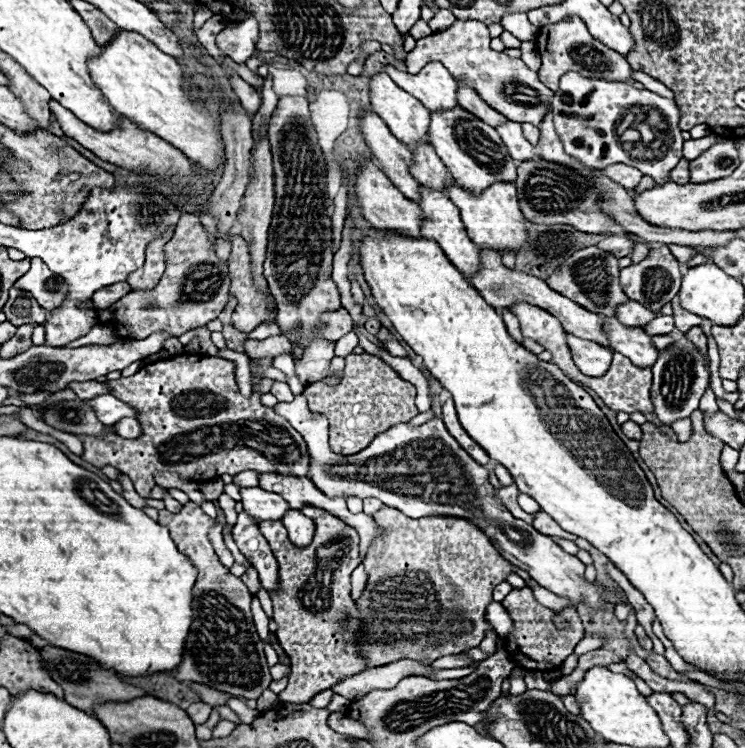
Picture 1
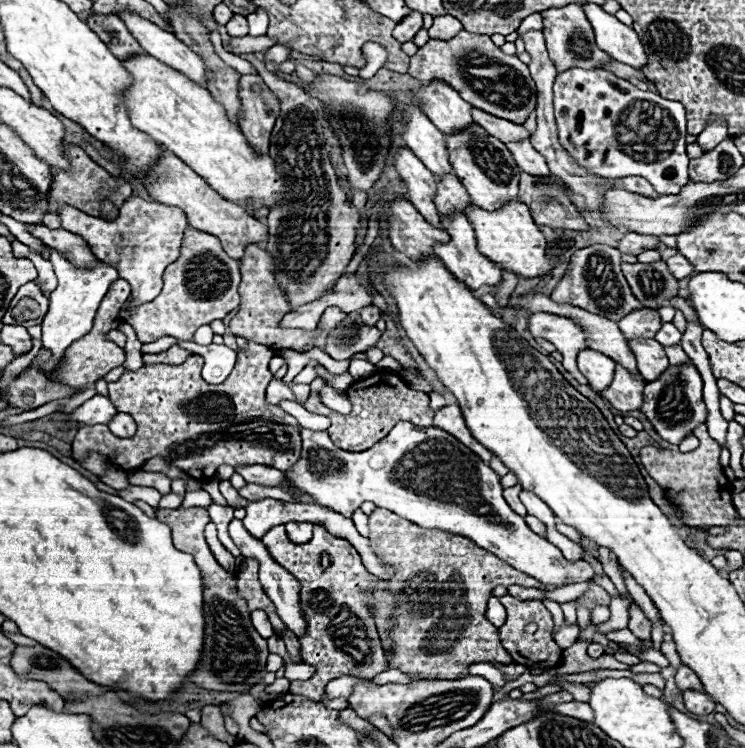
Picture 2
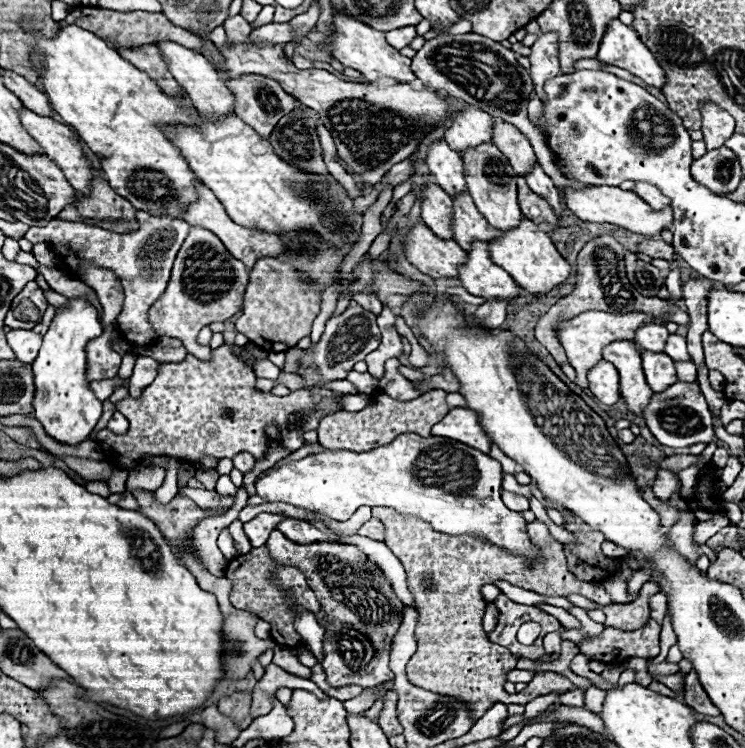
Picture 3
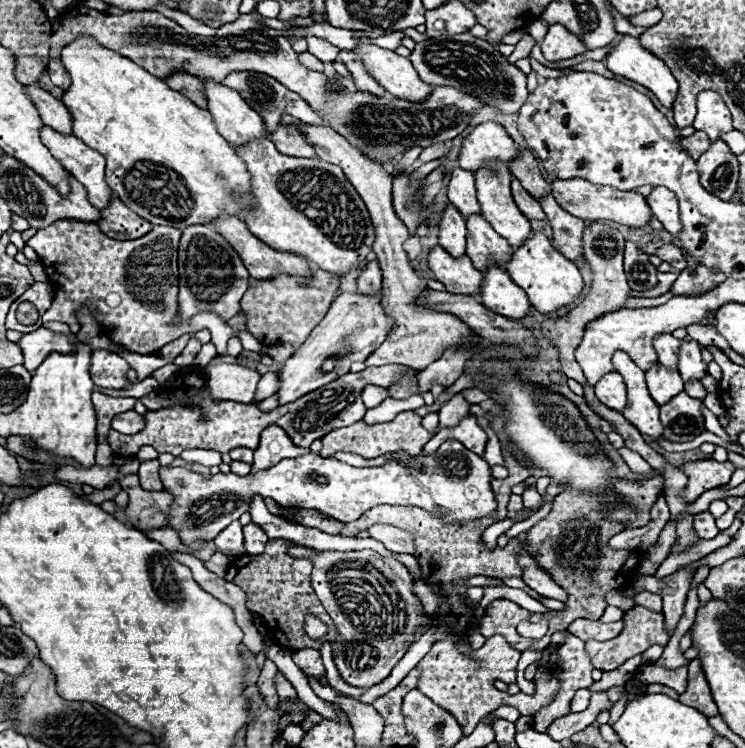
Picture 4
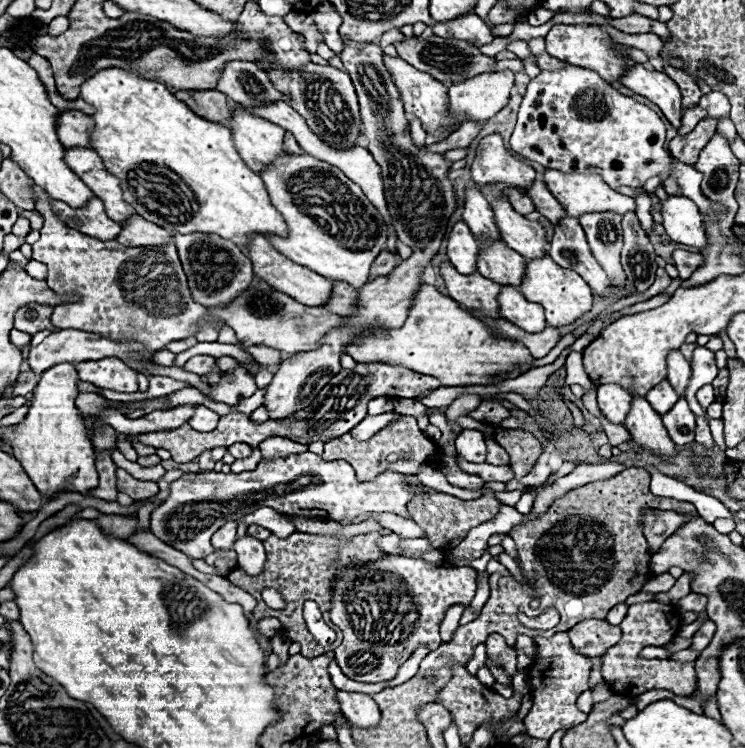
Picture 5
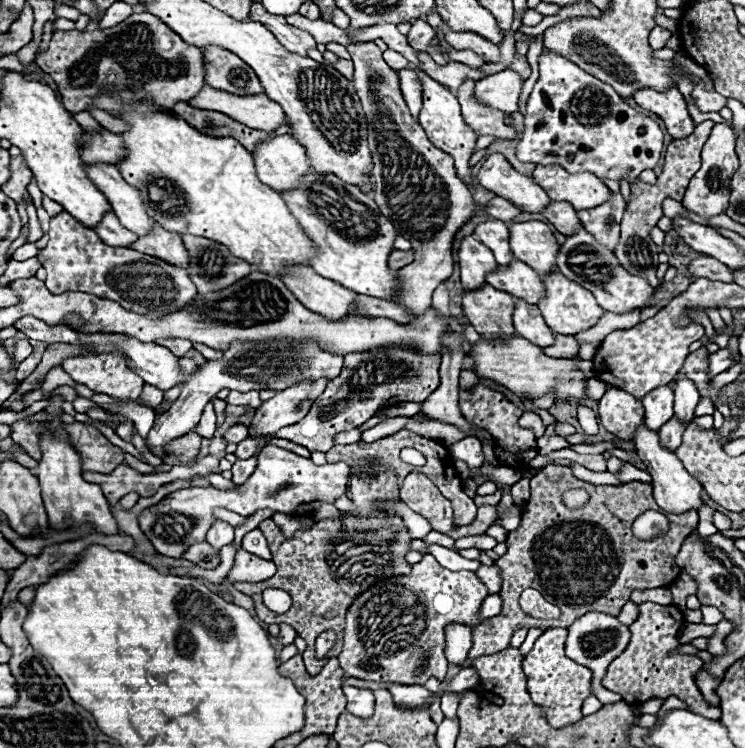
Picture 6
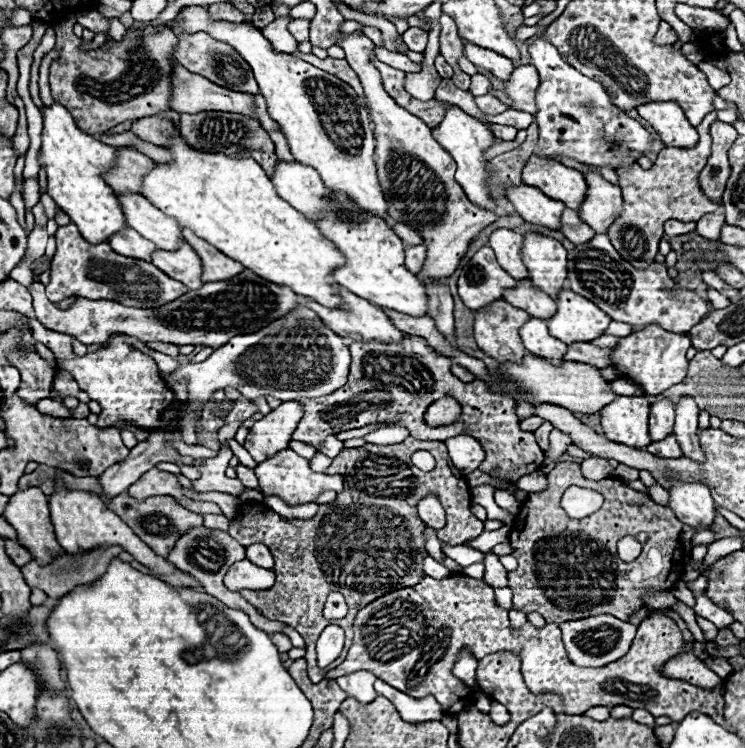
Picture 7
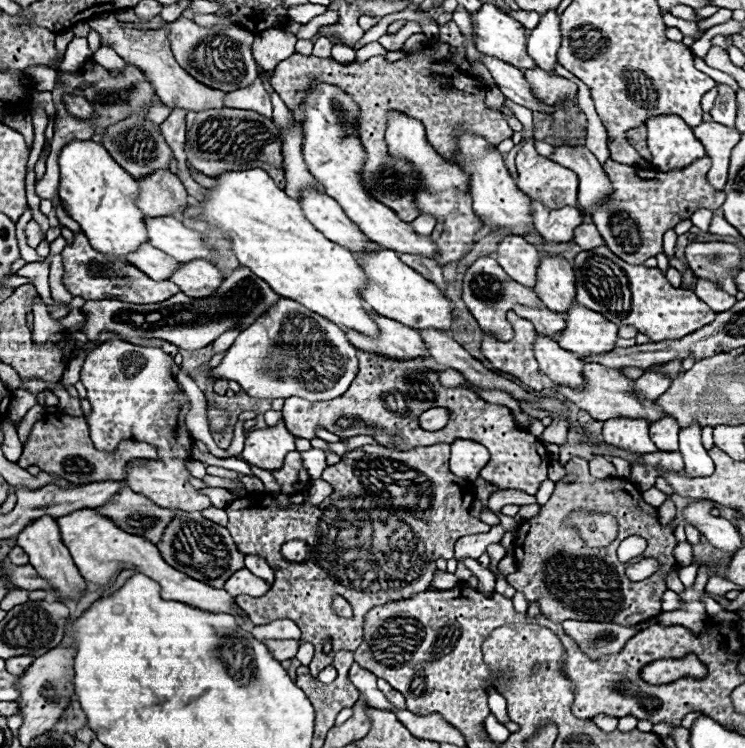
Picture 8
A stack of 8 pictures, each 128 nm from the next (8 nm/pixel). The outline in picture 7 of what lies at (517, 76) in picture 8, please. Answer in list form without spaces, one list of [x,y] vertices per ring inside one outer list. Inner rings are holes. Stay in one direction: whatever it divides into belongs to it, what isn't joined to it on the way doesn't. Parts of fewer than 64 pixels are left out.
[[[472,42],[464,44],[464,56],[470,62],[474,62],[478,68],[492,72],[498,80],[508,80],[508,74],[512,74],[512,70],[514,70],[514,64],[510,58],[504,58],[502,54],[496,54],[492,50],[476,46]]]

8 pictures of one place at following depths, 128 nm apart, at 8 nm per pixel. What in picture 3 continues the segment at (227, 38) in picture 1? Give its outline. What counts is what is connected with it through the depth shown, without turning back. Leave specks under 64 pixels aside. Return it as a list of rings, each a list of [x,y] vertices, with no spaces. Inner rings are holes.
[[[264,6],[258,14],[258,18],[252,22],[252,28],[260,28],[264,24],[270,24],[272,22],[272,16],[274,16],[274,6]]]

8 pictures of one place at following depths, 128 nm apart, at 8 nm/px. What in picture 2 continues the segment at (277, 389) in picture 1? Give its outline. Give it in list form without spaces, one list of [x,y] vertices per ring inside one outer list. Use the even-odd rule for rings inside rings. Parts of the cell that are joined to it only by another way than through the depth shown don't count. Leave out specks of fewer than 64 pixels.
[[[282,400],[280,402],[280,408],[286,410],[288,414],[292,414],[298,424],[302,428],[310,428],[310,430],[326,430],[330,426],[330,418],[326,416],[320,416],[320,414],[312,414],[308,412],[304,406],[300,406],[298,402],[292,402],[292,400]]]

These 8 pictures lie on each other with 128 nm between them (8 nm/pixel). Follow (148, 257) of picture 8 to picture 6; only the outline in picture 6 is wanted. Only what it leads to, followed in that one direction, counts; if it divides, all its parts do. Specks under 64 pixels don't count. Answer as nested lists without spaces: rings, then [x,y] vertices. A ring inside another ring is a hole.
[[[106,212],[104,218],[92,228],[102,242],[106,242],[108,246],[130,246],[138,236],[132,234],[130,230],[126,230],[124,226],[120,226],[118,218],[112,212]]]

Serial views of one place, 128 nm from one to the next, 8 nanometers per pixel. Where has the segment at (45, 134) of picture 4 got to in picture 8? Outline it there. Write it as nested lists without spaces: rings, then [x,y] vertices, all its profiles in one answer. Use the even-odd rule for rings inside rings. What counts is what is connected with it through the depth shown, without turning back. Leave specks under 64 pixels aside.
[[[146,216],[144,224],[148,230],[150,244],[164,250],[174,260],[178,262],[188,262],[192,258],[210,260],[210,248],[204,244],[200,234],[184,228],[184,224],[174,216],[156,216],[156,218]]]

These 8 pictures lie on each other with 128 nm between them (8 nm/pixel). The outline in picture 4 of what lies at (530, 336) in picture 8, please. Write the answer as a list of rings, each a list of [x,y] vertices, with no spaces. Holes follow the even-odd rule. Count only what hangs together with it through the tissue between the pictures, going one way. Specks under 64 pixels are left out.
[[[434,246],[428,252],[428,268],[432,270],[434,278],[440,280],[448,290],[454,294],[478,294],[480,292],[480,278],[482,272],[472,266],[472,262],[462,256],[450,256],[442,246]]]

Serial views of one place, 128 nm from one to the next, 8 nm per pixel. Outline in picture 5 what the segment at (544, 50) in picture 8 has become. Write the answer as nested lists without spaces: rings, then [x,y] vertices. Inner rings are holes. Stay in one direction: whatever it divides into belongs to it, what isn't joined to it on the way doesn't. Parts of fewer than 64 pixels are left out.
[[[566,66],[556,72],[542,70],[534,80],[530,80],[524,100],[518,110],[518,122],[510,138],[510,148],[522,158],[536,160],[544,168],[560,170],[564,174],[598,174],[610,188],[628,186],[628,188],[642,188],[644,182],[652,176],[674,176],[682,196],[690,198],[702,216],[720,218],[726,214],[726,208],[710,198],[704,198],[700,192],[702,174],[684,162],[674,162],[672,154],[666,150],[666,126],[660,116],[642,102],[636,102],[630,96],[620,94],[612,84],[602,80],[594,70]]]

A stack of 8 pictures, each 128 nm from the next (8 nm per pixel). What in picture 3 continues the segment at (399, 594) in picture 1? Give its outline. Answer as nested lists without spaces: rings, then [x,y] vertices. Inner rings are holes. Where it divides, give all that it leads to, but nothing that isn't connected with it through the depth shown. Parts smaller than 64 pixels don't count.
[[[374,508],[374,518],[378,518],[386,528],[384,544],[406,568],[408,588],[414,596],[414,608],[418,612],[414,634],[418,650],[406,666],[406,676],[412,684],[468,702],[474,720],[478,720],[494,702],[528,704],[536,696],[553,692],[562,694],[572,686],[568,678],[556,672],[538,672],[533,678],[533,685],[527,685],[527,691],[508,694],[504,690],[506,674],[516,668],[518,657],[507,648],[492,644],[482,628],[486,600],[480,594],[480,588],[496,580],[506,580],[514,586],[544,596],[582,594],[598,604],[612,604],[600,582],[582,582],[572,572],[568,572],[564,546],[550,536],[546,524],[528,524],[530,538],[542,548],[544,554],[540,566],[530,568],[524,566],[524,558],[508,554],[506,550],[496,550],[496,546],[488,546],[488,542],[480,542],[480,538],[440,534],[432,530],[428,522],[420,522],[418,518],[404,518],[392,508]]]

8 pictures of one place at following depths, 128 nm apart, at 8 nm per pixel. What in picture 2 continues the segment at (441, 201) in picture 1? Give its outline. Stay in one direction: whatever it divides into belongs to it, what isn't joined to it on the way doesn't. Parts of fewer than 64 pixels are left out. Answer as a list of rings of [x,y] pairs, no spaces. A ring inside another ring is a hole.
[[[454,212],[454,214],[450,214],[450,216],[444,216],[444,214],[440,214],[440,224],[442,224],[442,228],[450,234],[450,242],[446,242],[446,244],[434,244],[434,254],[436,256],[440,256],[440,260],[446,264],[446,268],[460,280],[460,282],[464,282],[470,290],[478,290],[478,288],[482,288],[482,286],[496,286],[498,282],[500,282],[500,268],[494,264],[494,262],[490,262],[484,254],[480,254],[478,250],[476,250],[476,238],[474,238],[474,230],[472,230],[472,226],[470,226],[470,222],[468,222],[468,218],[464,216],[464,214],[458,214],[458,212]]]

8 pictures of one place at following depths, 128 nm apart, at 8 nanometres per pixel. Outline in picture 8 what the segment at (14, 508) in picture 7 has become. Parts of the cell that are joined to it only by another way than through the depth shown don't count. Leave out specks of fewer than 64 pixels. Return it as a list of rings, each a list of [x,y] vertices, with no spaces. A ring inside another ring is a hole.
[[[40,516],[38,520],[30,522],[20,534],[18,534],[18,546],[30,556],[30,564],[38,570],[38,574],[42,578],[48,578],[48,582],[52,582],[52,588],[56,592],[60,592],[60,602],[74,598],[78,600],[84,594],[86,588],[86,580],[80,576],[78,568],[72,562],[72,556],[68,552],[68,548],[62,544],[60,540],[60,530],[54,518],[50,516]]]

